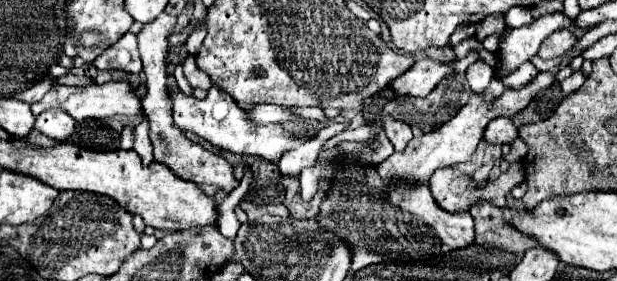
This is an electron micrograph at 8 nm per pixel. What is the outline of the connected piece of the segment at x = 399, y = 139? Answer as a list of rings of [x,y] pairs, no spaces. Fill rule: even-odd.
[[[384,117],[384,131],[396,151],[402,151],[412,139],[412,129],[402,121],[394,121],[392,117]]]

